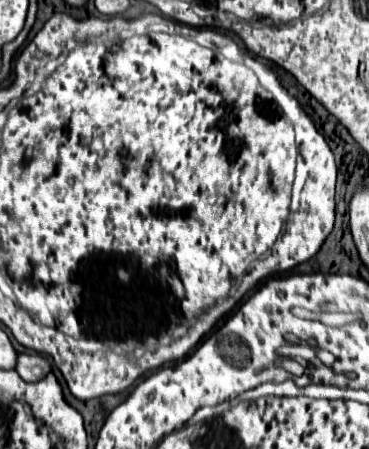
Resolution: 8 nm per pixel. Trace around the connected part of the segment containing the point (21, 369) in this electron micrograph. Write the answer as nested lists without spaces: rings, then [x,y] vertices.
[[[20,354],[16,362],[16,372],[26,382],[38,382],[50,372],[50,362],[40,354]]]

